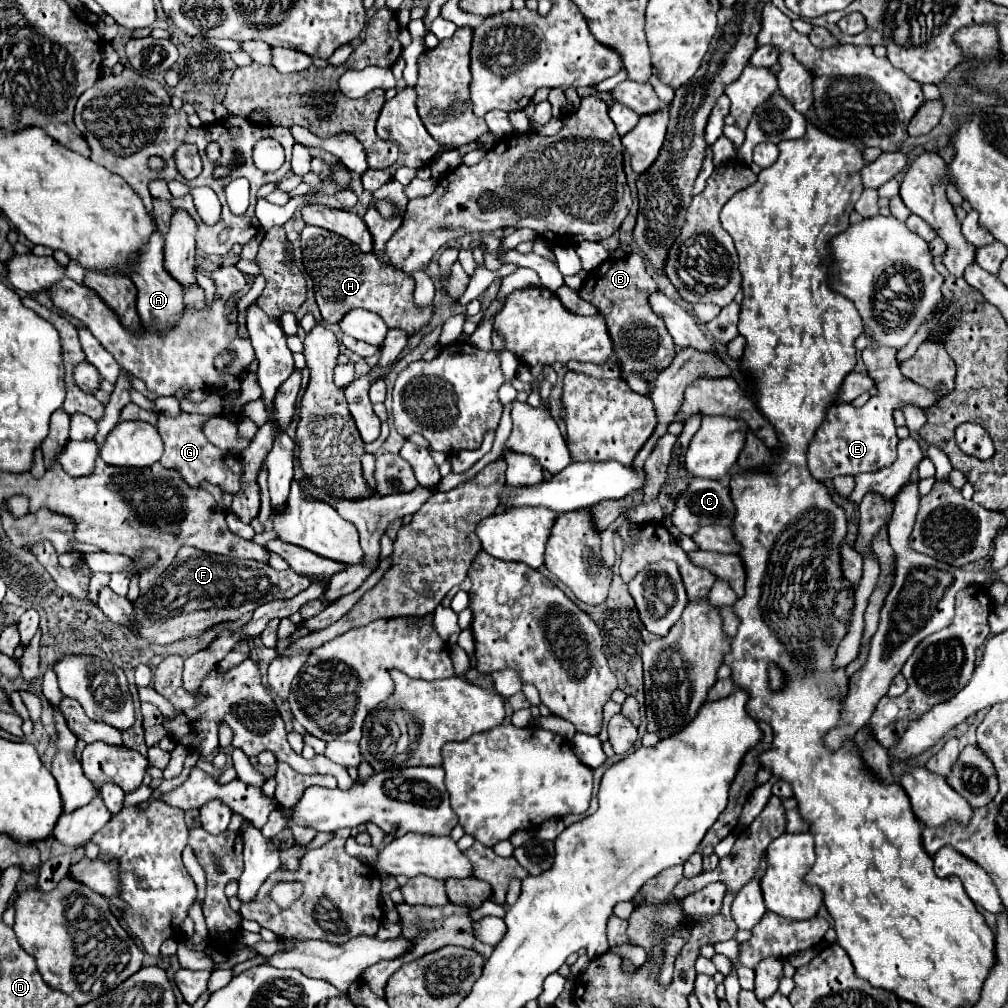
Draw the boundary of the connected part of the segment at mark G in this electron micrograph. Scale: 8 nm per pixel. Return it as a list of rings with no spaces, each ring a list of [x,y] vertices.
[[[180,413],[176,417],[160,415],[158,433],[164,441],[164,455],[162,455],[160,463],[166,469],[176,469],[180,473],[180,477],[194,489],[198,489],[202,481],[208,481],[208,483],[220,487],[224,493],[236,495],[242,489],[242,485],[240,485],[242,475],[244,475],[242,461],[238,455],[224,453],[206,439],[202,429],[210,417],[212,415],[196,415],[196,413]]]

